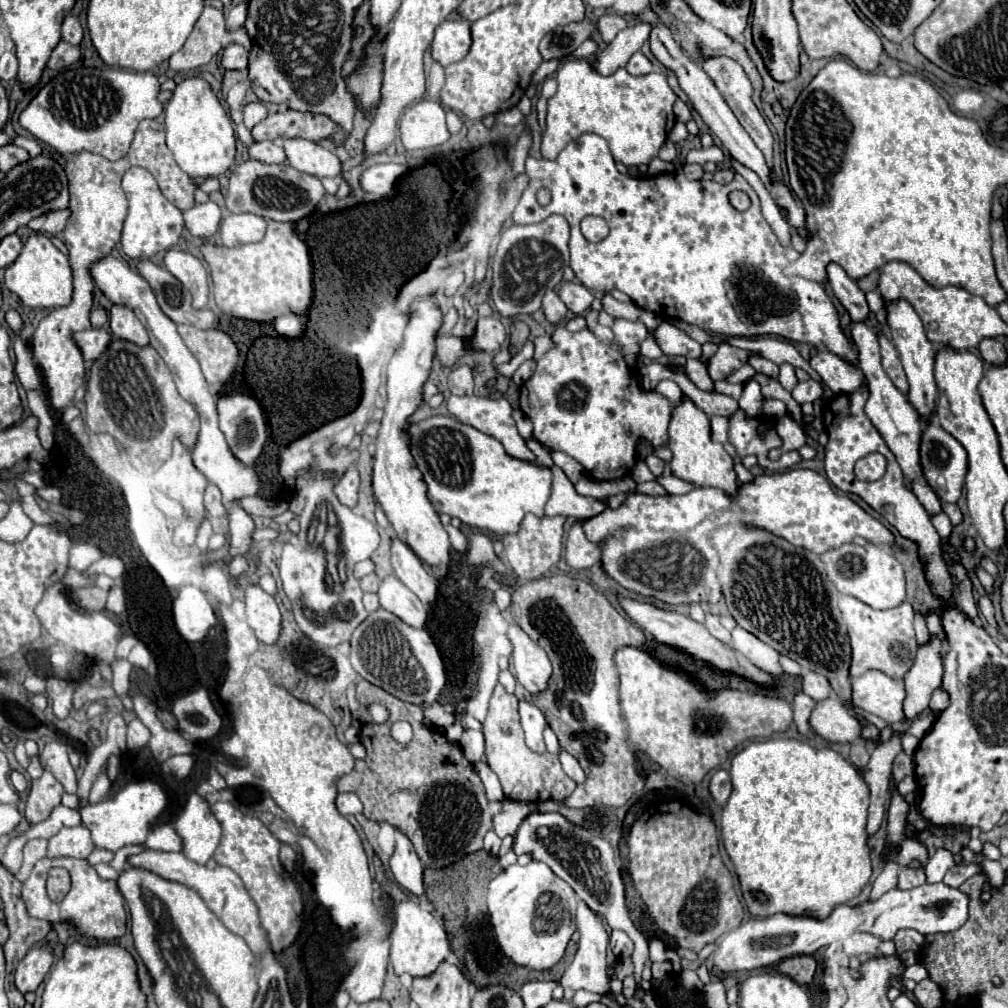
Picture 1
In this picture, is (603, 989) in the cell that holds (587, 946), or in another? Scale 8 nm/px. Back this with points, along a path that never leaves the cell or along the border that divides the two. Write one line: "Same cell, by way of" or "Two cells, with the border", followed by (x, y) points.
Same cell, by way of (594, 968)

